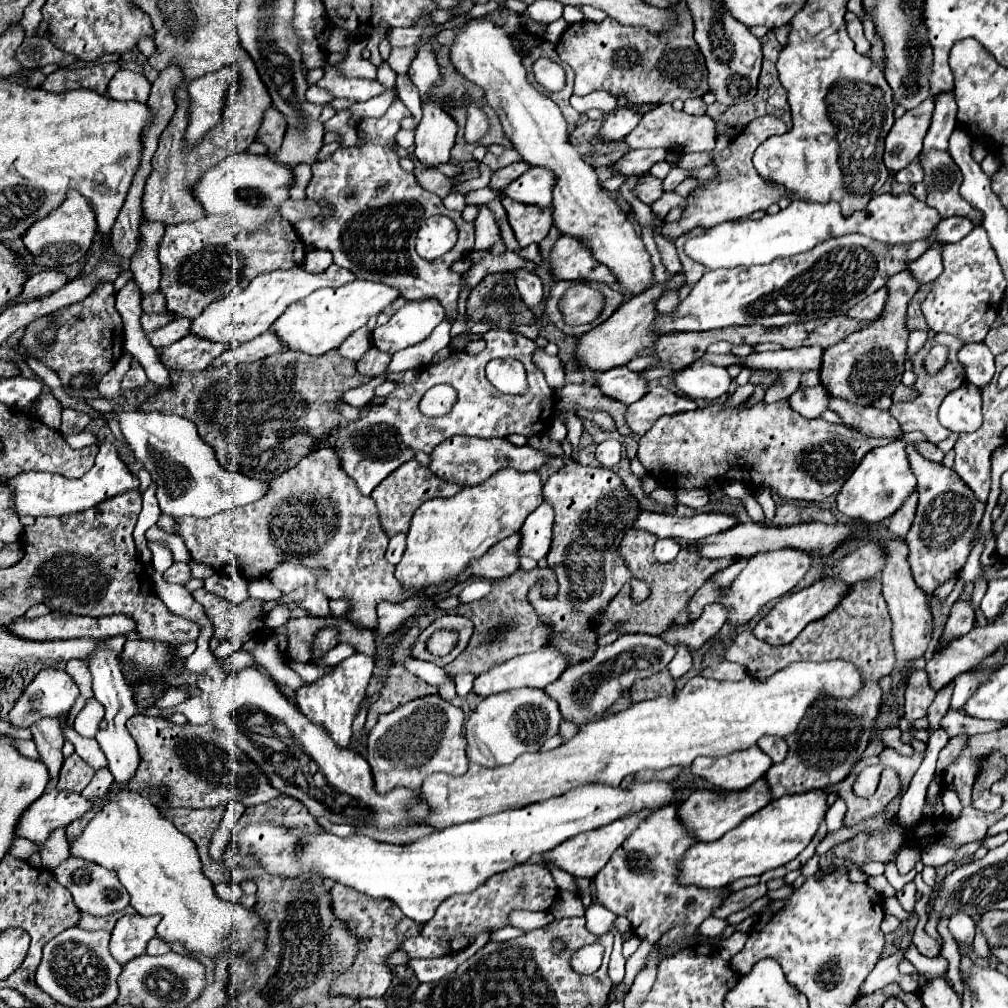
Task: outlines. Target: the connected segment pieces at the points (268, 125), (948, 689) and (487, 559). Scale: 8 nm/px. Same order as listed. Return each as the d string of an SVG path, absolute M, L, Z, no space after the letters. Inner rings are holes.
M273 106L265 110L263 116L263 124L255 134L255 142L261 142L267 146L269 152L279 150L281 140L283 140L283 130L285 130L285 122L283 122L283 114L279 114L279 110L275 110Z
M949 682L943 690L937 692L933 704L929 706L929 712L927 712L927 718L929 718L929 724L931 724L931 730L929 734L933 734L937 728L939 728L939 720L947 714L949 710L949 702L951 702L951 694L953 694L953 682Z
M513 534L505 538L503 542L497 542L483 558L477 558L471 562L471 570L467 574L459 574L459 582L465 582L469 578L487 578L487 580L499 580L505 576L511 576L519 568L519 546L521 534Z

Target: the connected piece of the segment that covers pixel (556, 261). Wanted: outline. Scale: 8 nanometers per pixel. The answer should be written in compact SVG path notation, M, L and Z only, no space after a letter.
M561 236L549 254L551 276L555 280L589 280L589 282L605 282L607 286L615 284L615 276L609 268L597 264L591 258L591 252L581 246L573 236Z

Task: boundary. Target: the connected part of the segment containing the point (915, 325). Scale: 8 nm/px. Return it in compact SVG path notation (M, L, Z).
M913 296L911 302L909 302L909 312L907 312L907 328L909 330L923 330L923 332L931 334L931 330L925 324L925 316L923 316L919 306L921 306L921 300L917 296Z

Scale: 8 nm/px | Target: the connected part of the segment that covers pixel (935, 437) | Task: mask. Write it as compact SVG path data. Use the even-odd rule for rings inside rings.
M935 334L935 336L931 336L931 338L925 342L923 350L919 350L915 356L911 356L913 372L915 372L915 376L917 376L913 388L919 392L919 396L917 396L915 400L909 400L909 402L893 402L891 408L889 408L889 412L891 412L891 414L897 418L897 422L901 424L901 430L903 430L903 432L919 430L919 432L923 432L923 434L929 438L929 442L933 442L933 444L945 440L945 438L951 434L947 428L943 428L943 426L939 424L939 420L937 420L937 410L939 410L943 398L945 398L951 390L959 388L959 386L965 382L965 368L957 362L957 352L959 352L959 348L963 348L963 346L965 346L965 342L959 340L959 338L955 338L955 336ZM939 342L941 342L941 344L947 344L947 346L951 348L949 364L947 364L947 368L943 368L937 376L929 376L929 374L923 370L923 356L927 354L927 350L929 350L933 344L939 344Z

